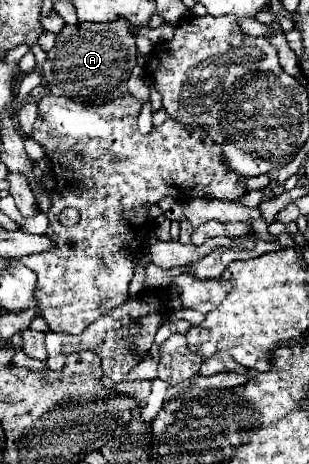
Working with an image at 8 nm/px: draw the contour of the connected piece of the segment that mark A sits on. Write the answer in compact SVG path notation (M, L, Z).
M117 19L115 23L65 23L55 39L53 49L47 53L47 59L43 63L43 77L53 95L65 95L83 105L99 105L115 101L119 95L127 93L127 79L135 67L135 59L135 37L127 31L127 23L123 23L123 19Z

